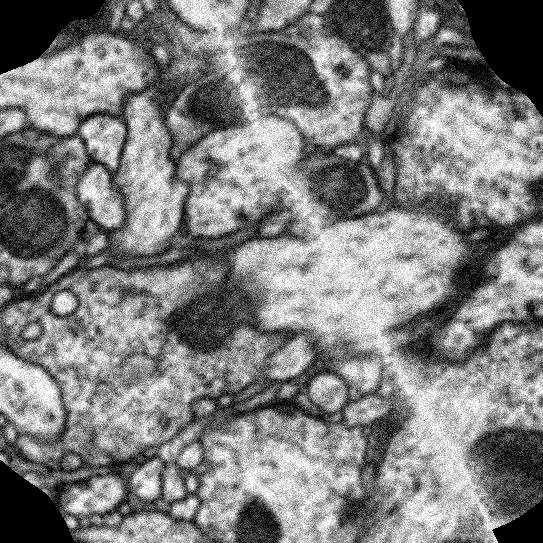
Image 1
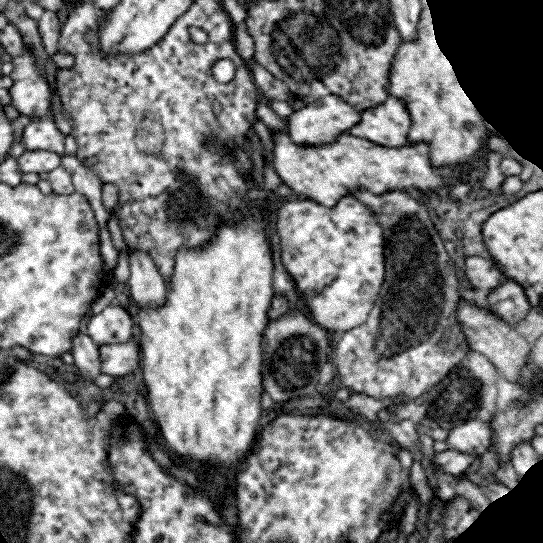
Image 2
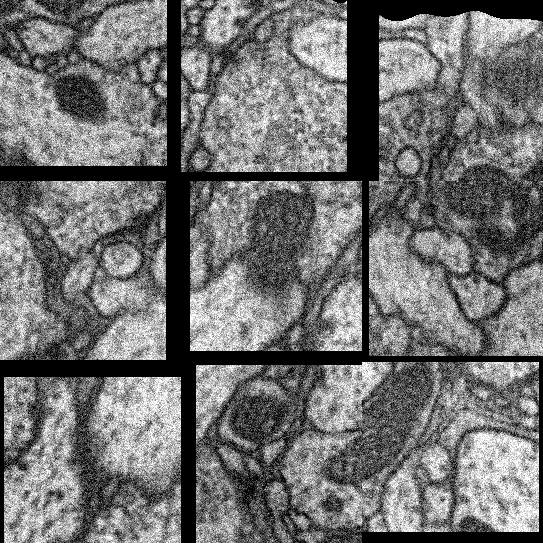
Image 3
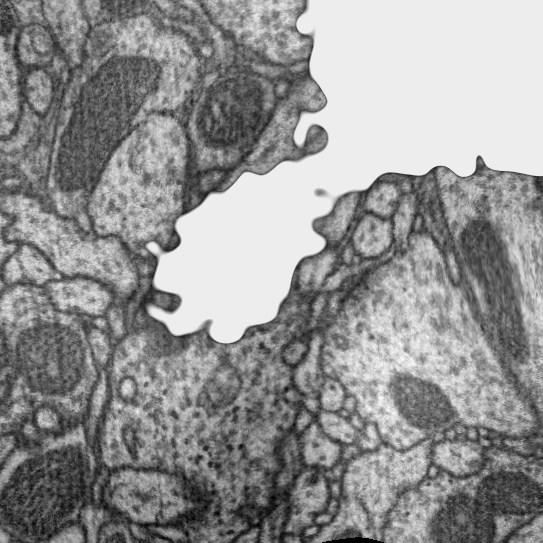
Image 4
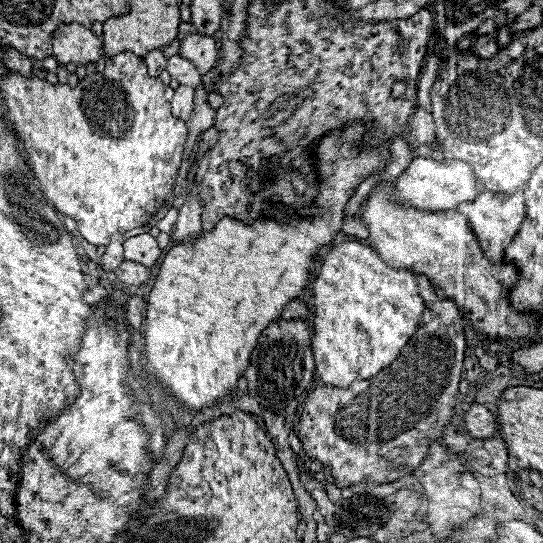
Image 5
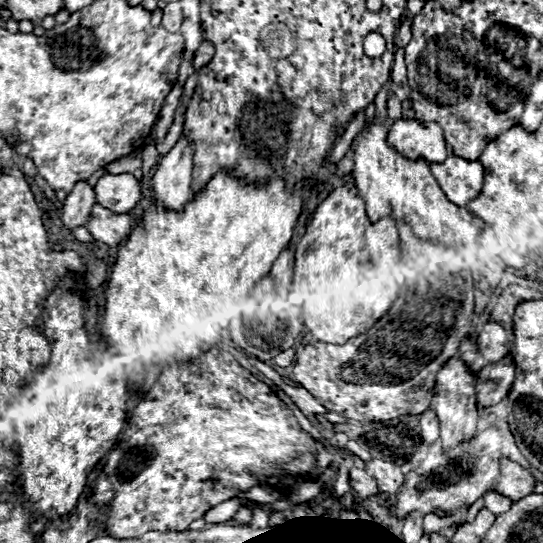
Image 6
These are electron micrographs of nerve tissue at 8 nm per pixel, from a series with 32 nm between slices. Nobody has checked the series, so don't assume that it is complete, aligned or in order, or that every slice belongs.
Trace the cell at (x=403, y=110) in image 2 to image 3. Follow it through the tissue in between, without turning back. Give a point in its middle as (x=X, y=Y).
(x=479, y=299)

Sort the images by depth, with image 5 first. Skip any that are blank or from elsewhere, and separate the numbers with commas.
5, 4, 2, 6, 1, 3

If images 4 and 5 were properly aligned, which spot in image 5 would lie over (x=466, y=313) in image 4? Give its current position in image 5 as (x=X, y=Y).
(x=62, y=205)

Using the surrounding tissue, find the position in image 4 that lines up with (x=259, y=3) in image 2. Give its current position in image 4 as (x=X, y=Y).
(x=67, y=419)

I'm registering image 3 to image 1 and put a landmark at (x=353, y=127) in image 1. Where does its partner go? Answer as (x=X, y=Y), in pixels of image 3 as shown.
(x=287, y=470)

